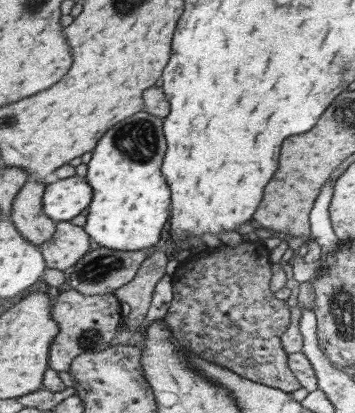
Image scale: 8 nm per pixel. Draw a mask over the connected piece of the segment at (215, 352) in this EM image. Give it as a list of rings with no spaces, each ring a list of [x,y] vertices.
[[[244,241],[236,247],[230,247],[224,244],[218,249],[213,249],[207,258],[213,258],[213,262],[182,262],[174,266],[172,274],[172,302],[167,315],[164,317],[164,321],[172,332],[173,339],[177,342],[181,348],[188,350],[189,352],[200,356],[201,358],[230,371],[236,372],[238,375],[242,375],[243,378],[252,380],[253,382],[264,384],[273,388],[278,388],[283,392],[291,394],[297,389],[300,389],[300,380],[291,372],[288,365],[288,354],[285,352],[283,345],[281,345],[281,336],[285,334],[288,324],[290,323],[290,308],[273,308],[273,300],[275,300],[274,294],[270,290],[270,280],[272,277],[271,269],[272,263],[269,261],[270,250],[261,244],[261,241]]]

